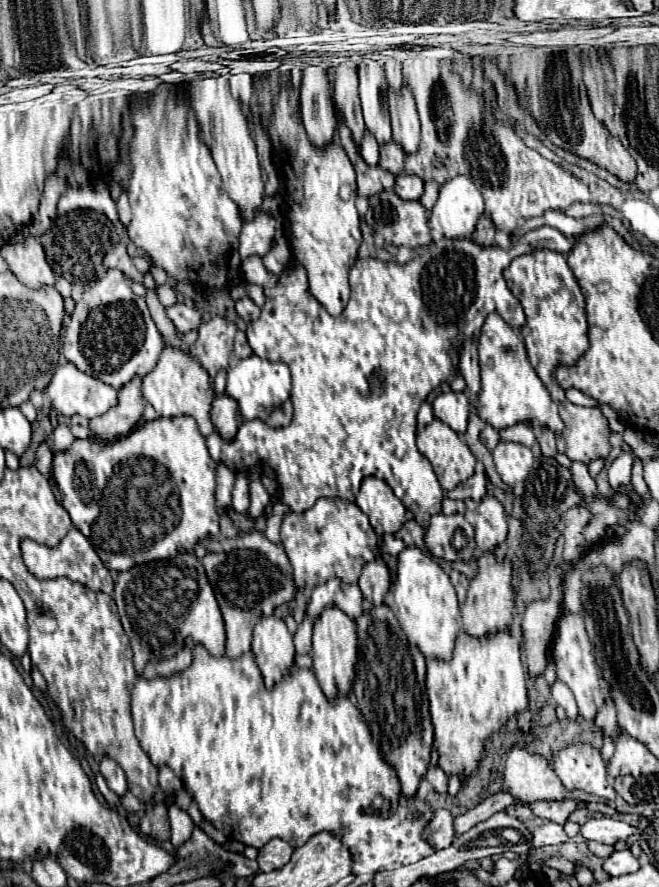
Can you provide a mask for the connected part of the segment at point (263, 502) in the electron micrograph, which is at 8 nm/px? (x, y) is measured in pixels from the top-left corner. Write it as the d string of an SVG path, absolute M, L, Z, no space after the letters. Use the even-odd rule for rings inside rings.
M257 477L257 479L251 479L251 483L249 483L249 495L251 495L249 515L251 515L253 519L257 519L259 515L263 515L265 507L269 505L269 493L267 493L267 489L263 487L263 483L261 483L259 477Z

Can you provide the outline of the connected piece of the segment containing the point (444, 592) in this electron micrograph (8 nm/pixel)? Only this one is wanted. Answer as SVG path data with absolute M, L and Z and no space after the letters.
M407 547L399 553L393 601L395 617L407 633L411 645L417 645L427 659L451 659L455 637L461 629L457 595L449 581L449 575L417 547Z

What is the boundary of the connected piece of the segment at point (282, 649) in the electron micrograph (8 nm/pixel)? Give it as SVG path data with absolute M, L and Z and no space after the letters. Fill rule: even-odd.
M261 617L253 627L251 651L257 659L265 685L273 687L275 679L283 675L295 659L293 635L287 631L283 619Z

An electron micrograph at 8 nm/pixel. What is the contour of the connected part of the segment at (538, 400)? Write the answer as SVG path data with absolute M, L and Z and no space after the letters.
M497 311L489 313L481 327L481 335L477 337L477 351L481 367L477 415L485 423L493 425L495 429L505 429L517 423L529 423L531 427L547 427L555 433L562 433L565 425L557 413L557 405L553 403L547 387L541 383L535 369L531 367L521 333L507 325Z

